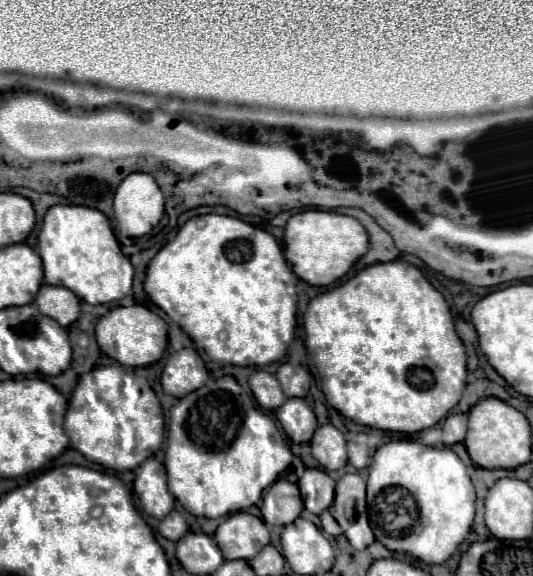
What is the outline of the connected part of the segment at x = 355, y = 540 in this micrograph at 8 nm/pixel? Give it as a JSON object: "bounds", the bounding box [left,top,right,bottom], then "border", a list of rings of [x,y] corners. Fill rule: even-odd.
{"bounds":[345,516,375,550],"border":[[[365,516],[359,518],[359,520],[355,520],[355,522],[349,526],[349,530],[345,532],[345,536],[349,538],[349,542],[351,542],[351,546],[353,546],[355,550],[363,550],[363,548],[367,548],[369,544],[375,542],[375,536],[373,536],[373,532],[371,532],[369,520],[367,520]]]}

